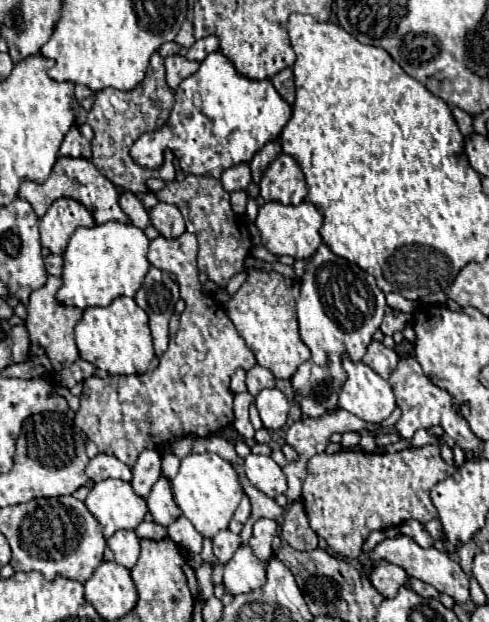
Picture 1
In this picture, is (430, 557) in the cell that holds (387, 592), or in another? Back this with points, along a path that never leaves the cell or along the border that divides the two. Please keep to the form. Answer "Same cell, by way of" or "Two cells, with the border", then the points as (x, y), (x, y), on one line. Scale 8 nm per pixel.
Two cells, with the border (366, 572), (370, 571), (377, 561), (384, 559), (392, 562), (392, 564), (401, 566), (409, 576)

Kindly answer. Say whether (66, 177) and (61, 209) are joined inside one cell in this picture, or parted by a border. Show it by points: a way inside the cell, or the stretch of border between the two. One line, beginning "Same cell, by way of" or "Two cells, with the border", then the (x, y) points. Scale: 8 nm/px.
Two cells, with the border (40, 219), (44, 217), (48, 208), (58, 198), (72, 198), (72, 200), (77, 200), (80, 204), (83, 204), (97, 223)

